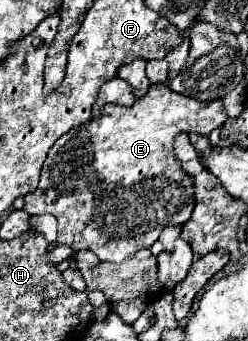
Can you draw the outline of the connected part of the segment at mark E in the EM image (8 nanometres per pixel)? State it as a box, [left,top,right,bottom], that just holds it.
[25,85,227,263]

